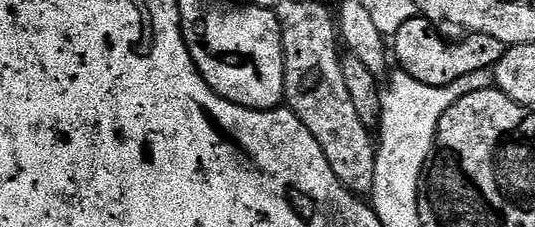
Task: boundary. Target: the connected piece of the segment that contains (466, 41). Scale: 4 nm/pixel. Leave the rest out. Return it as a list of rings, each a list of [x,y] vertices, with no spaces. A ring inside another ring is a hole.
[[[415,17],[404,21],[404,25],[400,25],[400,29],[395,31],[392,36],[392,55],[395,60],[398,58],[397,66],[416,81],[429,87],[443,87],[452,81],[464,78],[468,73],[485,72],[487,69],[492,69],[500,61],[504,50],[504,44],[496,41],[496,37],[488,37],[481,33],[467,34],[459,43],[445,43],[440,36],[430,35],[430,31],[432,32],[432,25],[429,21]]]

